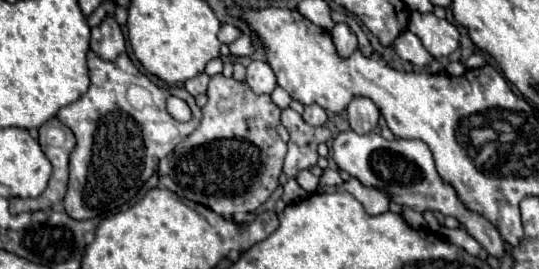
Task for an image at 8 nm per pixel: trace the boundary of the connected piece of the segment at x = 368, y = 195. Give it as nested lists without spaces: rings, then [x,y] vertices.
[[[349,178],[343,186],[343,190],[347,190],[349,194],[353,194],[369,214],[383,214],[389,210],[389,196],[385,196],[381,190],[377,188],[367,188],[361,182],[357,182],[357,178]]]

